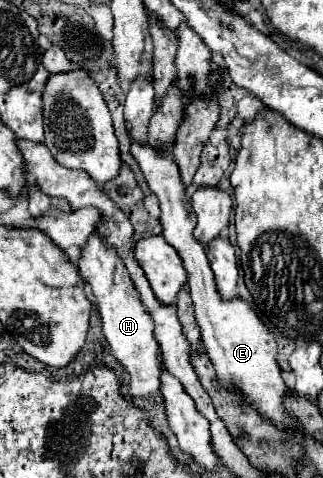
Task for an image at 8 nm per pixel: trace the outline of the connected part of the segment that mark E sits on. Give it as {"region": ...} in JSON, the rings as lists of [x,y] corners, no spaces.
{"region":[[[131,139],[131,153],[141,167],[149,189],[159,199],[159,205],[161,205],[159,223],[163,225],[163,237],[171,247],[175,247],[175,251],[183,259],[183,267],[189,275],[187,285],[193,299],[195,319],[197,319],[197,325],[201,327],[201,341],[207,349],[209,359],[215,365],[215,371],[221,383],[225,387],[231,387],[231,385],[237,387],[243,393],[243,397],[249,403],[255,403],[255,409],[261,415],[267,415],[273,421],[273,425],[277,425],[279,429],[295,429],[297,419],[287,415],[283,409],[283,397],[289,395],[291,389],[285,385],[281,377],[281,369],[275,361],[275,353],[277,353],[275,337],[271,337],[271,331],[263,325],[263,321],[257,317],[255,309],[247,301],[239,297],[233,301],[219,299],[219,293],[213,287],[213,271],[209,267],[205,247],[193,237],[195,213],[189,205],[189,197],[185,195],[185,185],[173,161],[173,153],[153,147],[149,143],[141,145],[133,139]]]}

